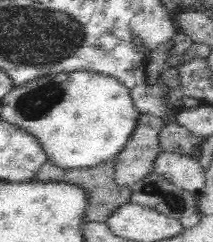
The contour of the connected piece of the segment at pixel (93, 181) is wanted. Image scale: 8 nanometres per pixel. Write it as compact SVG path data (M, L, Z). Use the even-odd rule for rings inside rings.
M115 158L94 167L72 167L72 169L58 167L53 161L48 160L33 179L41 182L70 182L81 185L87 191L89 197L85 211L86 222L106 222L118 207L131 201L133 192L131 185L120 185L115 180Z

